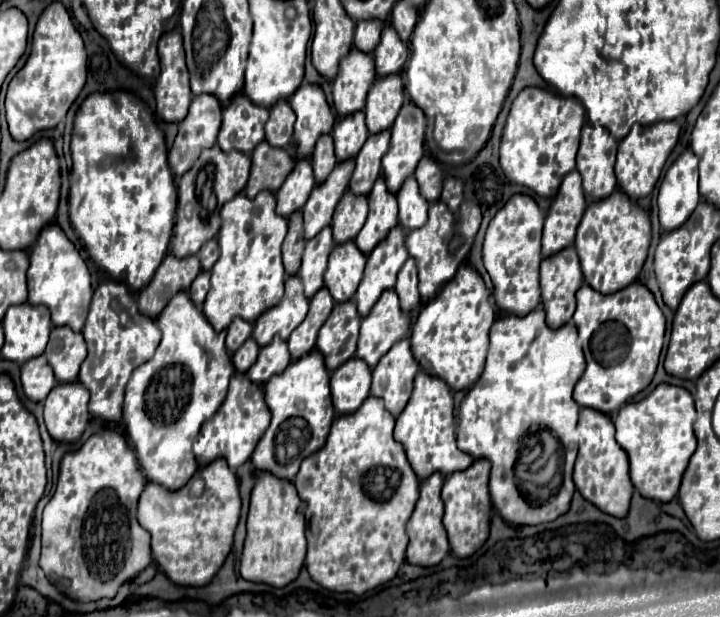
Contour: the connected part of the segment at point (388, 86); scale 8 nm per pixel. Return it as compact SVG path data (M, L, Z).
M398 73L378 77L366 97L366 125L370 133L380 133L392 127L396 113L404 103L404 83Z

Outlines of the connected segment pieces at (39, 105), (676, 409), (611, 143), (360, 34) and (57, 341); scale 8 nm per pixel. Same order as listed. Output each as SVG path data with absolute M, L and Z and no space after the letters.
M56 1L44 9L32 35L32 51L6 91L6 119L16 141L30 139L40 129L56 127L86 83L86 49L66 7Z
M660 383L656 389L636 403L626 403L614 419L616 441L628 453L630 479L642 497L670 501L676 497L682 473L696 449L694 435L696 409L694 399L684 387Z
M590 123L582 127L576 169L582 175L586 195L594 199L604 199L616 189L616 149L618 141L608 133L608 129Z
M360 19L360 21L356 21L354 45L364 53L372 53L372 49L380 41L382 27L384 27L384 23L380 19Z
M54 327L44 355L48 357L58 383L76 381L80 363L86 357L86 341L82 333L74 333L70 327Z

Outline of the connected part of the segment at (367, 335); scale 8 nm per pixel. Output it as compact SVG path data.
M386 289L372 311L362 319L356 357L374 367L388 349L410 335L412 315L402 311L394 289Z

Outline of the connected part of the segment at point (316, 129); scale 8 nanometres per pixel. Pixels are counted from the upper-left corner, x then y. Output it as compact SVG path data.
M302 83L300 89L296 89L296 93L288 99L288 103L296 113L292 141L296 147L296 157L310 157L312 145L316 145L316 137L320 137L320 133L332 131L334 115L320 85Z

